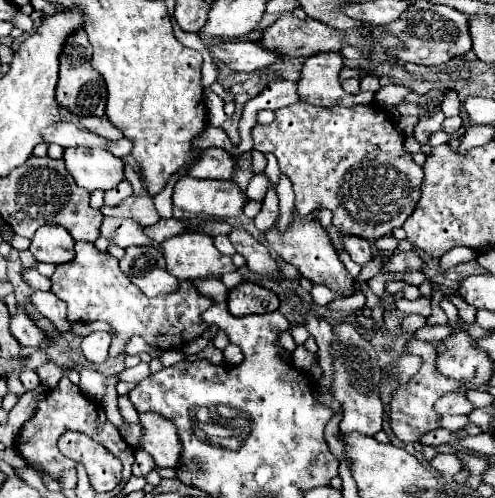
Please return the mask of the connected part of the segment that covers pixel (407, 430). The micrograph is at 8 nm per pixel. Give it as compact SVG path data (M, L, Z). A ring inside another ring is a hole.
M408 340L406 346L404 346L404 352L406 354L416 354L422 358L422 366L420 370L414 374L414 380L410 380L410 384L406 384L406 388L396 388L392 392L392 400L390 400L390 428L392 432L396 434L398 440L402 442L416 442L420 440L420 436L424 432L430 432L430 430L436 430L438 428L438 414L434 412L434 402L446 394L446 392L452 392L456 388L460 388L458 380L450 380L448 376L442 376L438 374L436 366L434 366L434 346L430 342L422 342L422 340Z

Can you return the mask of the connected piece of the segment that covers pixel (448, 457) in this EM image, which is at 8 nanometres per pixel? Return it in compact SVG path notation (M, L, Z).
M438 454L432 462L432 468L436 472L440 472L444 478L452 478L456 476L458 472L462 472L462 464L460 460L456 458L456 454Z

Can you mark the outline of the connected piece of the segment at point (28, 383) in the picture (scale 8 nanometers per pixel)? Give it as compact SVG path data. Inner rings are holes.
M26 368L26 370L20 372L20 382L22 382L22 386L24 386L26 390L34 390L34 388L38 388L40 378L38 378L36 372L32 372L32 370Z

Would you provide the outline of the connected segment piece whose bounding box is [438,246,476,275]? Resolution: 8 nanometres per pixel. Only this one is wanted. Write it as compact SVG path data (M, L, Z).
M464 246L455 247L441 257L440 272L438 275L459 263L468 262L475 258L476 253L474 250Z

